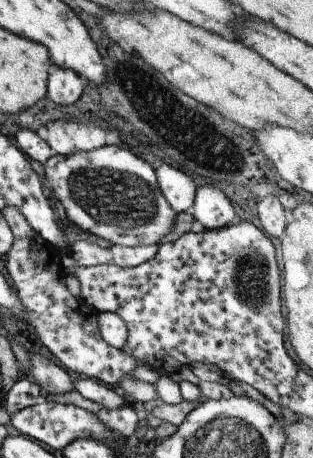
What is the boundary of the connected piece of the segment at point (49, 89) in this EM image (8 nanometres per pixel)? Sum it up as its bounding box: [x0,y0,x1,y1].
[46,65,83,105]

